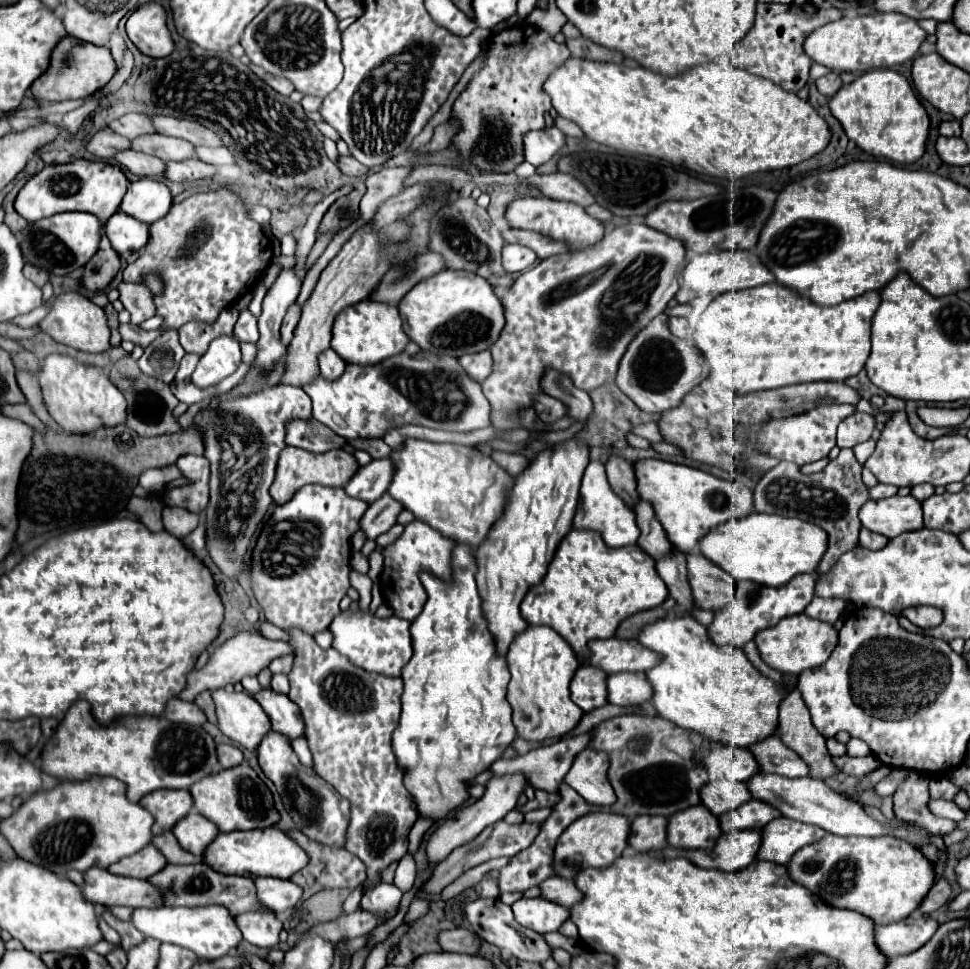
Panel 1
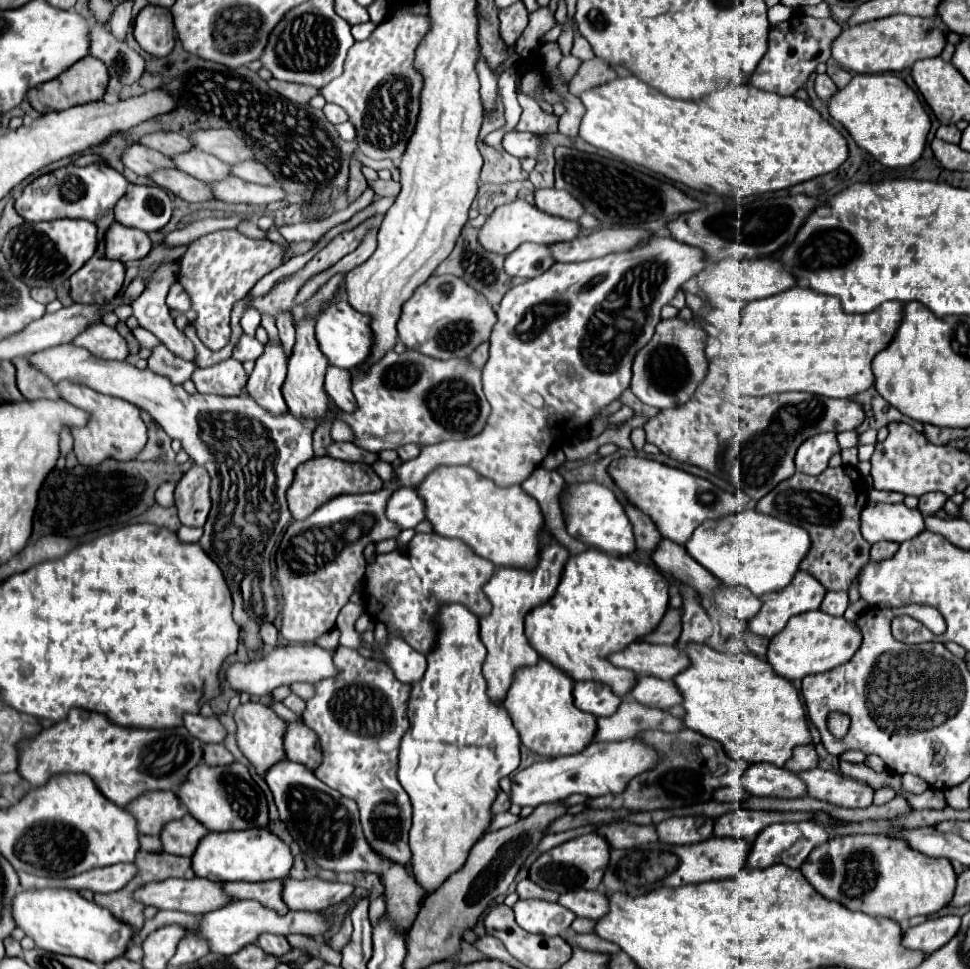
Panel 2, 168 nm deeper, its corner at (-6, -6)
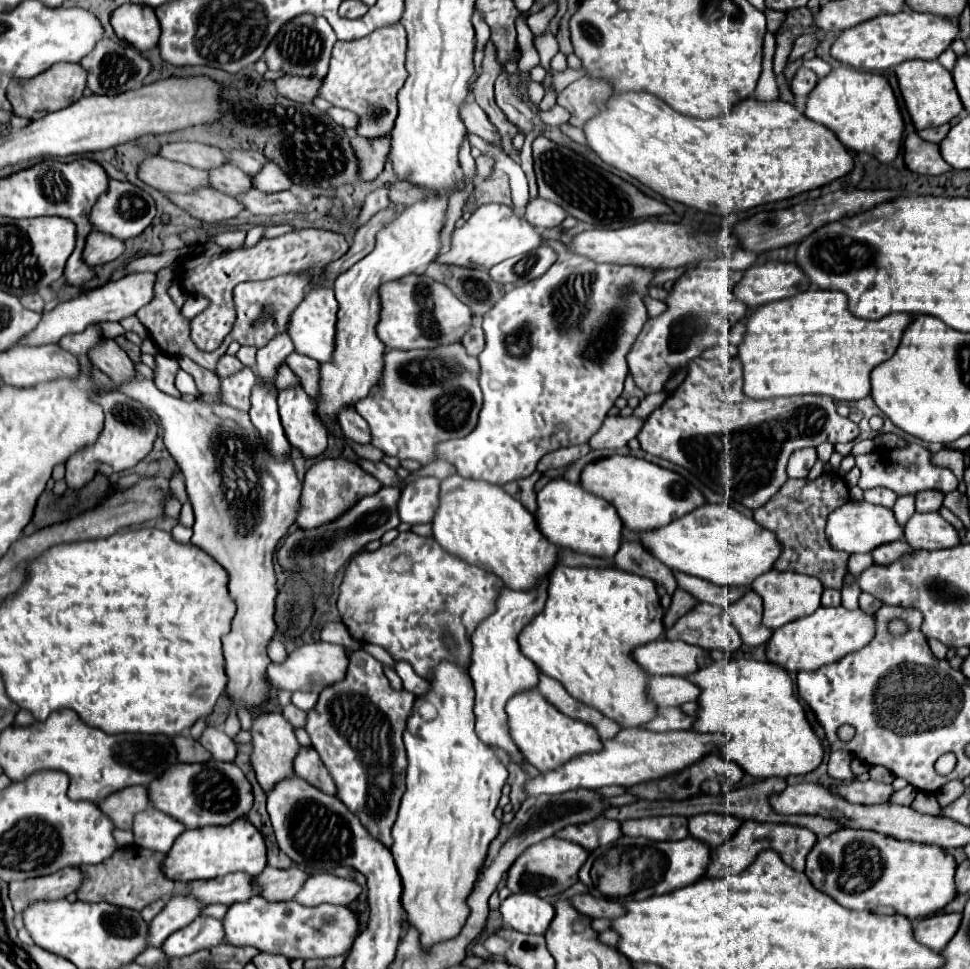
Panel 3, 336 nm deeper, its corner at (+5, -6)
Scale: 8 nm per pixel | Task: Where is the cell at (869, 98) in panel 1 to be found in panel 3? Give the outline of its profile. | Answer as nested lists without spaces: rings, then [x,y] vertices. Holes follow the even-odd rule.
[[[847,65],[835,67],[829,75],[819,79],[815,89],[809,93],[805,115],[833,129],[839,141],[855,153],[869,153],[881,163],[893,161],[899,153],[903,137],[903,117],[893,89],[879,73],[857,71]]]

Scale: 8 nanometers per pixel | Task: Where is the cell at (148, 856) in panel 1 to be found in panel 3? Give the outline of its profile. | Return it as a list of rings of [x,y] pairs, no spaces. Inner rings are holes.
[[[65,867],[63,871],[37,877],[37,879],[25,879],[21,883],[9,883],[9,899],[13,903],[15,913],[21,913],[29,905],[37,901],[55,901],[63,899],[69,893],[77,891],[81,885],[81,871],[77,867]]]

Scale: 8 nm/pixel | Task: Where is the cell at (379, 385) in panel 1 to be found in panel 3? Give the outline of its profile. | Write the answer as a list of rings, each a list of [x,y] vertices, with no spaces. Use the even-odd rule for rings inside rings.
[[[461,343],[417,351],[393,349],[385,353],[383,379],[371,389],[369,397],[355,405],[357,413],[371,427],[371,445],[397,459],[415,459],[423,465],[431,463],[441,441],[465,437],[475,429],[481,411],[479,371],[479,359],[469,355]]]

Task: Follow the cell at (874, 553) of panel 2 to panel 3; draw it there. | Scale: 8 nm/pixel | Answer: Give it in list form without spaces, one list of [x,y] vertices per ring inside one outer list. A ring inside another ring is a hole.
[[[893,541],[893,543],[887,543],[887,545],[881,545],[877,547],[871,555],[875,559],[877,565],[889,565],[897,559],[901,559],[903,555],[911,555],[913,553],[913,547],[905,541]]]

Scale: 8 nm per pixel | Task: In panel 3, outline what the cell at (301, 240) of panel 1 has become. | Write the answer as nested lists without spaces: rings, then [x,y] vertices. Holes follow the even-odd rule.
[[[283,365],[281,369],[279,369],[279,373],[277,373],[277,379],[275,379],[275,385],[277,385],[277,389],[281,391],[281,389],[289,389],[289,387],[297,387],[299,385],[299,379],[291,373],[291,369],[287,367],[287,365]]]

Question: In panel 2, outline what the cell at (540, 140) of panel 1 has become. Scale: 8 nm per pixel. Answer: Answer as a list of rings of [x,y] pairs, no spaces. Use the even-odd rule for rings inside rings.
[[[508,131],[502,139],[502,147],[506,153],[526,159],[526,157],[538,157],[542,151],[542,139],[532,133],[520,133],[520,131]]]

